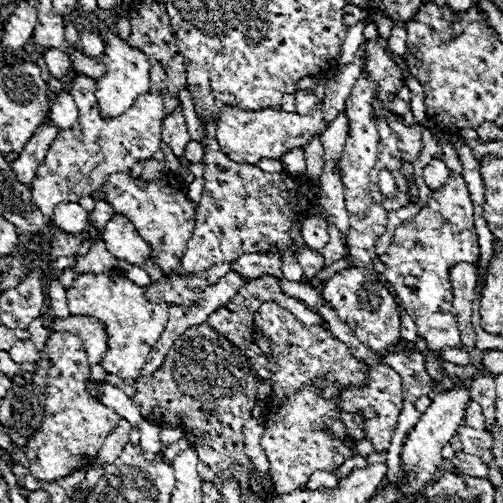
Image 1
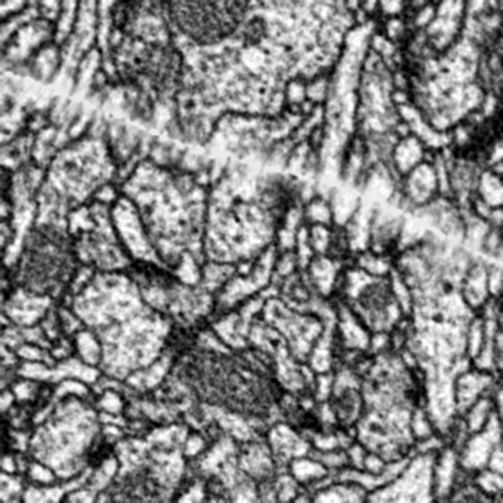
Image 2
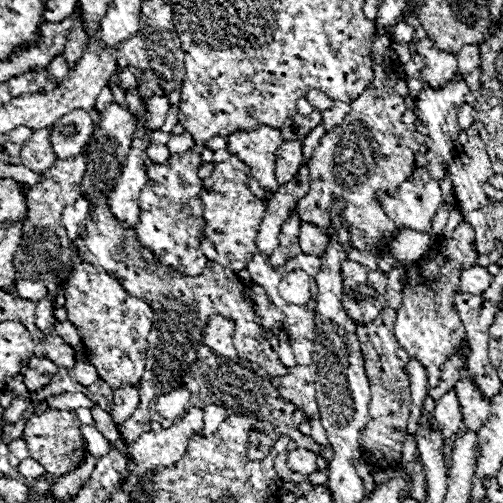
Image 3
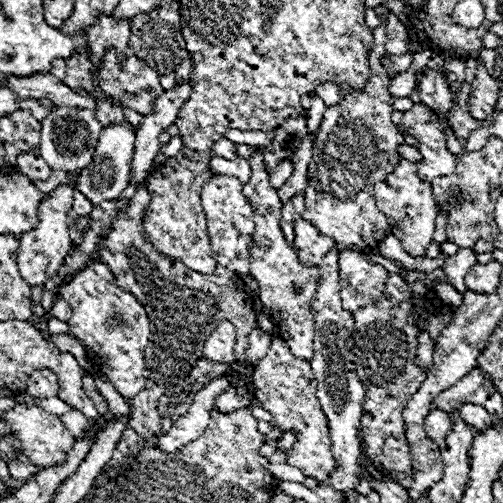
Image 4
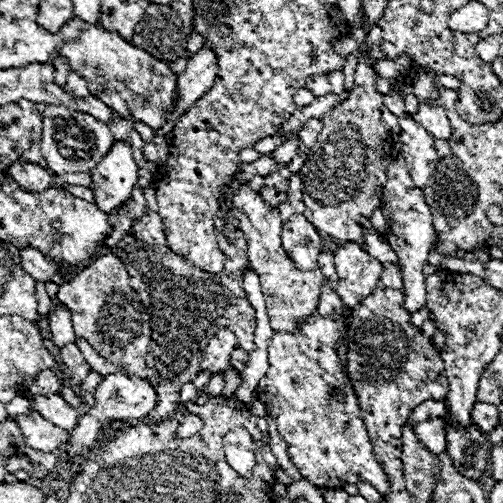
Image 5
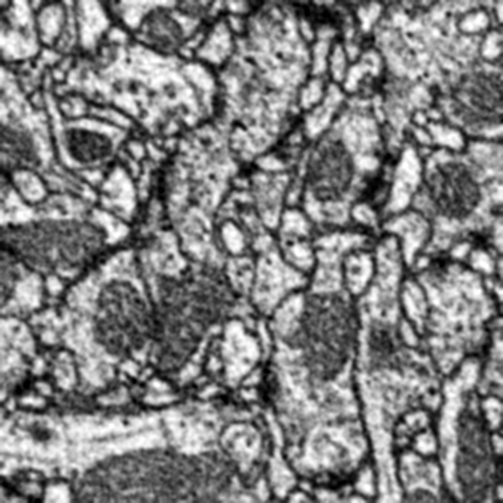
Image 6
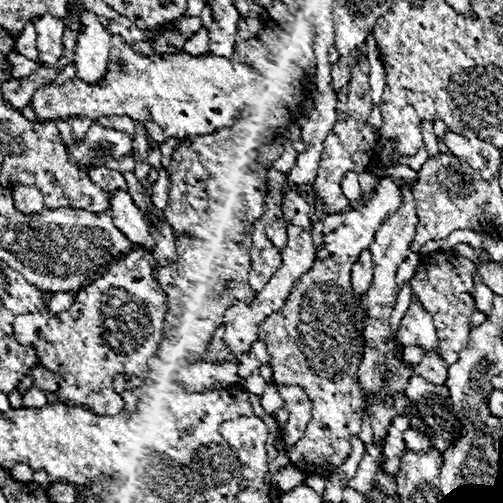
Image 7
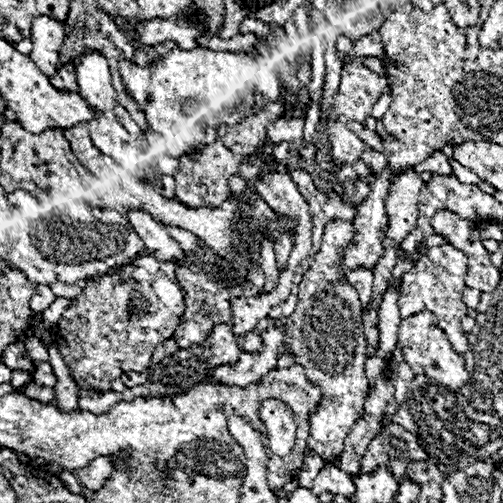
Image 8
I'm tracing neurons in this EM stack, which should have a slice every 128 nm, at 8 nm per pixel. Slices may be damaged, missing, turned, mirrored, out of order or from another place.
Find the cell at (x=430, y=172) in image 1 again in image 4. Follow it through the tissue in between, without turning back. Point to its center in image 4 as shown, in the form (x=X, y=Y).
(x=409, y=204)

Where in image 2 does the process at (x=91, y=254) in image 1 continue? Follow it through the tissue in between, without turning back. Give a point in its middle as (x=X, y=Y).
(x=85, y=273)

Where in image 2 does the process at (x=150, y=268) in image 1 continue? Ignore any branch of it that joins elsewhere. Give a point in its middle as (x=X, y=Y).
(x=125, y=216)

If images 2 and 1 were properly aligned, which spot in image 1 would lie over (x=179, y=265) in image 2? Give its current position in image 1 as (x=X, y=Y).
(x=172, y=262)

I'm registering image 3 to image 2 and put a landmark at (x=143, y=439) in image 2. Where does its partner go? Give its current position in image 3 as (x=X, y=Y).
(x=136, y=436)

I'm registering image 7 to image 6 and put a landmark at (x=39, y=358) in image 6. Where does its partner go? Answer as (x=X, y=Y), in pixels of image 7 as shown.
(x=37, y=363)

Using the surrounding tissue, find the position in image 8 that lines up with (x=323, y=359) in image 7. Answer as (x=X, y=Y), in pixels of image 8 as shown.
(x=326, y=361)

